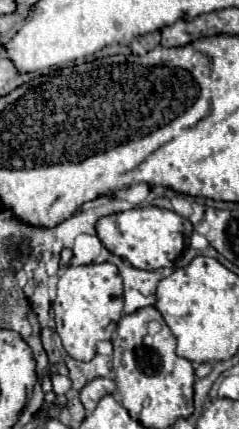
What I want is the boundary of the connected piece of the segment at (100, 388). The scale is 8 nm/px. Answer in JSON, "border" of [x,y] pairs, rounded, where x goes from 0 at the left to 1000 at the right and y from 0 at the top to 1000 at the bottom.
{"border":[[[389,881],[381,890],[364,890],[347,900],[347,909],[331,914],[331,928],[356,946],[364,960],[389,960],[406,937],[448,923],[448,918],[473,918],[481,914],[481,890],[464,881]]]}

